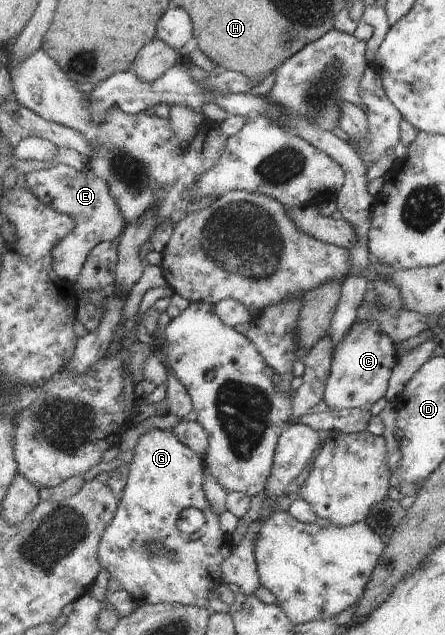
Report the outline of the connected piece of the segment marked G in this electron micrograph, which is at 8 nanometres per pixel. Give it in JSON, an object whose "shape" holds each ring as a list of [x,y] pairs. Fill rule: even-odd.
{"shape":[[[151,429],[146,432],[139,438],[134,452],[133,460],[129,462],[126,485],[120,493],[118,511],[99,545],[99,564],[108,573],[108,580],[118,580],[122,589],[129,592],[139,604],[179,603],[209,608],[209,594],[223,582],[222,564],[231,556],[233,544],[231,538],[221,530],[219,516],[213,513],[207,500],[204,487],[207,467],[205,458],[195,452],[195,449],[183,444],[183,441],[168,429]],[[185,508],[198,508],[205,516],[205,525],[191,537],[177,528],[177,520],[181,516],[181,510]],[[151,543],[163,545],[166,553],[161,556],[154,555],[148,550]]]}

